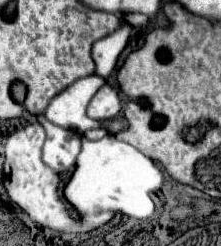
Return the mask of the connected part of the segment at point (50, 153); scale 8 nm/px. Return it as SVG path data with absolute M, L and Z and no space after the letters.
M38 115L38 123L46 131L46 143L44 143L44 153L42 153L44 163L62 175L70 173L82 149L82 133L72 131L72 129L62 129L50 123L44 115Z

